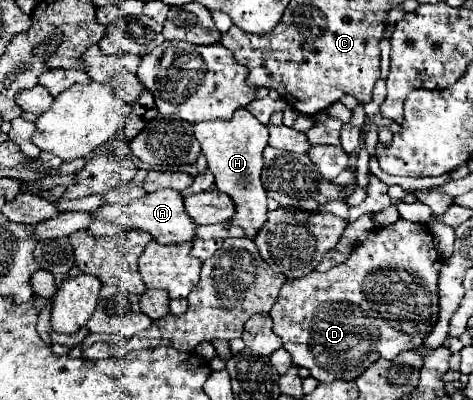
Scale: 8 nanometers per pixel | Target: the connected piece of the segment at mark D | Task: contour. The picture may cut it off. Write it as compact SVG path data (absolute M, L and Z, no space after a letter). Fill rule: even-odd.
M400 218L396 224L392 226L386 226L386 228L374 228L368 238L348 256L348 260L328 272L310 272L308 276L304 278L298 278L298 280L286 280L286 284L282 286L282 292L280 292L280 298L276 300L274 308L270 310L270 318L274 322L272 326L272 332L282 340L282 346L290 352L292 356L292 362L296 366L304 366L310 370L310 374L318 380L318 382L334 382L334 380L354 380L358 378L370 364L374 364L376 360L384 358L384 360L394 360L400 352L404 350L412 350L412 348L420 348L424 338L432 332L434 328L434 322L438 320L438 292L436 292L436 284L438 284L438 272L440 272L440 266L442 266L442 256L436 252L434 244L432 244L432 234L426 226L422 224L416 224L416 222L408 222L404 218ZM390 268L390 270L406 270L406 272L412 272L412 274L384 274L384 270ZM382 310L394 310L394 322L392 320L386 320L382 318Z

